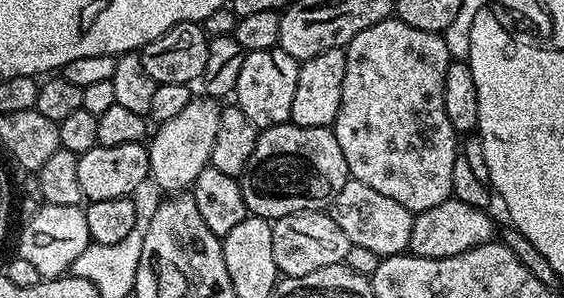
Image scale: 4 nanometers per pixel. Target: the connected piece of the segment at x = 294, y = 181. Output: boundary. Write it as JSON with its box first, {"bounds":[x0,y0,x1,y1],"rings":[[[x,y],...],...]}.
{"bounds":[238,122,348,222],"rings":[[[288,122],[260,131],[253,154],[238,182],[248,213],[277,222],[289,214],[326,209],[335,196],[341,194],[341,186],[345,186],[348,178],[345,154],[341,154],[341,146],[337,146],[337,138],[331,128],[306,128]]]}

